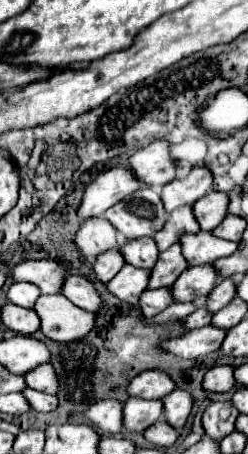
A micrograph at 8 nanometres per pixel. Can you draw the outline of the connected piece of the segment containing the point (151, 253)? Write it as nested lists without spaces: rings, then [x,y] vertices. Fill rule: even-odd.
[[[142,237],[142,239],[130,239],[122,249],[122,255],[126,263],[132,263],[134,267],[146,267],[152,269],[154,263],[158,261],[158,245],[154,243],[152,237]]]

